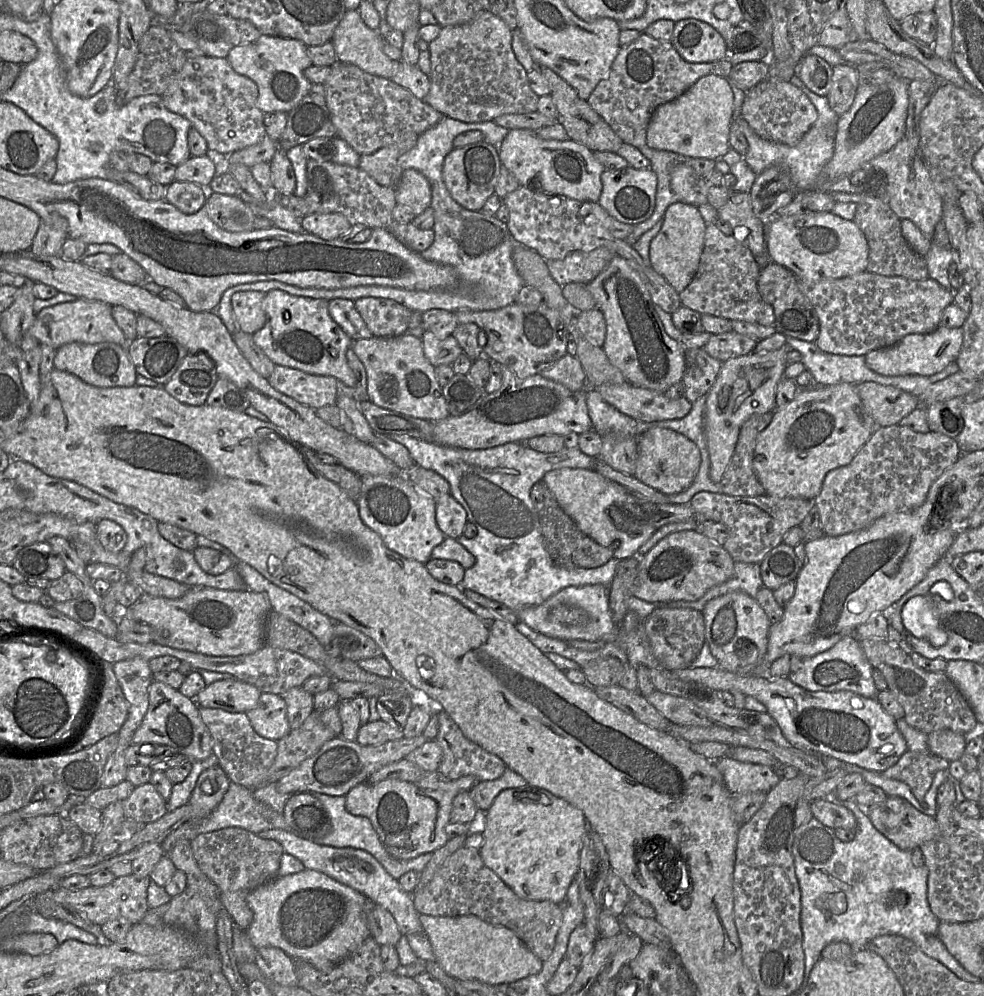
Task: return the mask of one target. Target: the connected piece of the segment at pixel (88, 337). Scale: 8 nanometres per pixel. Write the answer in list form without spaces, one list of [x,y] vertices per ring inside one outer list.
[[[78,298],[74,302],[60,303],[42,308],[35,315],[32,334],[41,345],[59,349],[65,344],[78,342],[83,344],[114,343],[127,347],[128,341],[112,316],[112,306],[102,301]]]

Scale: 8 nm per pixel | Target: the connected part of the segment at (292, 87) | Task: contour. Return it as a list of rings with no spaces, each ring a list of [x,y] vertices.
[[[262,34],[252,42],[233,47],[226,59],[235,72],[256,83],[257,106],[263,113],[288,113],[309,92],[312,85],[304,75],[304,70],[313,63],[307,46],[297,39]]]

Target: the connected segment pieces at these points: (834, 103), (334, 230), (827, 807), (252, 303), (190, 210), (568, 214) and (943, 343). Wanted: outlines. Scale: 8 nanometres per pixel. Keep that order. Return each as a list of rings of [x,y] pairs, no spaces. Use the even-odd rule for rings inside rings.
[[[841,64],[832,67],[832,85],[827,95],[830,108],[838,115],[847,112],[856,97],[859,87],[856,67]]]
[[[314,213],[301,219],[305,233],[318,236],[324,240],[340,238],[347,233],[352,225],[341,213]]]
[[[819,799],[810,804],[813,818],[831,829],[855,830],[857,821],[854,813],[841,803]]]
[[[239,291],[232,295],[231,304],[238,329],[249,334],[260,330],[267,321],[264,309],[266,293],[260,291]]]
[[[174,180],[166,186],[165,200],[185,214],[194,214],[206,204],[207,192],[207,186]]]
[[[519,186],[501,199],[509,209],[507,227],[514,239],[536,251],[545,260],[560,260],[575,251],[591,251],[605,247],[621,256],[640,275],[652,301],[662,310],[672,314],[680,306],[677,292],[652,266],[646,266],[639,253],[625,240],[614,238],[608,231],[610,215],[598,204],[588,200],[575,200],[564,195],[542,193],[535,187]]]
[[[940,325],[928,334],[909,334],[896,344],[864,355],[866,365],[872,371],[883,376],[933,375],[956,361],[963,343],[962,328],[948,328]]]

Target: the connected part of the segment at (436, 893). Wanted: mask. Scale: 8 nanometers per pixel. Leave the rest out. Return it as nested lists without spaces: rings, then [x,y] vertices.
[[[464,846],[444,861],[429,883],[418,887],[412,894],[414,906],[420,914],[439,917],[474,915],[489,924],[512,930],[542,962],[551,956],[562,923],[558,904],[519,898],[485,866],[478,850]]]

